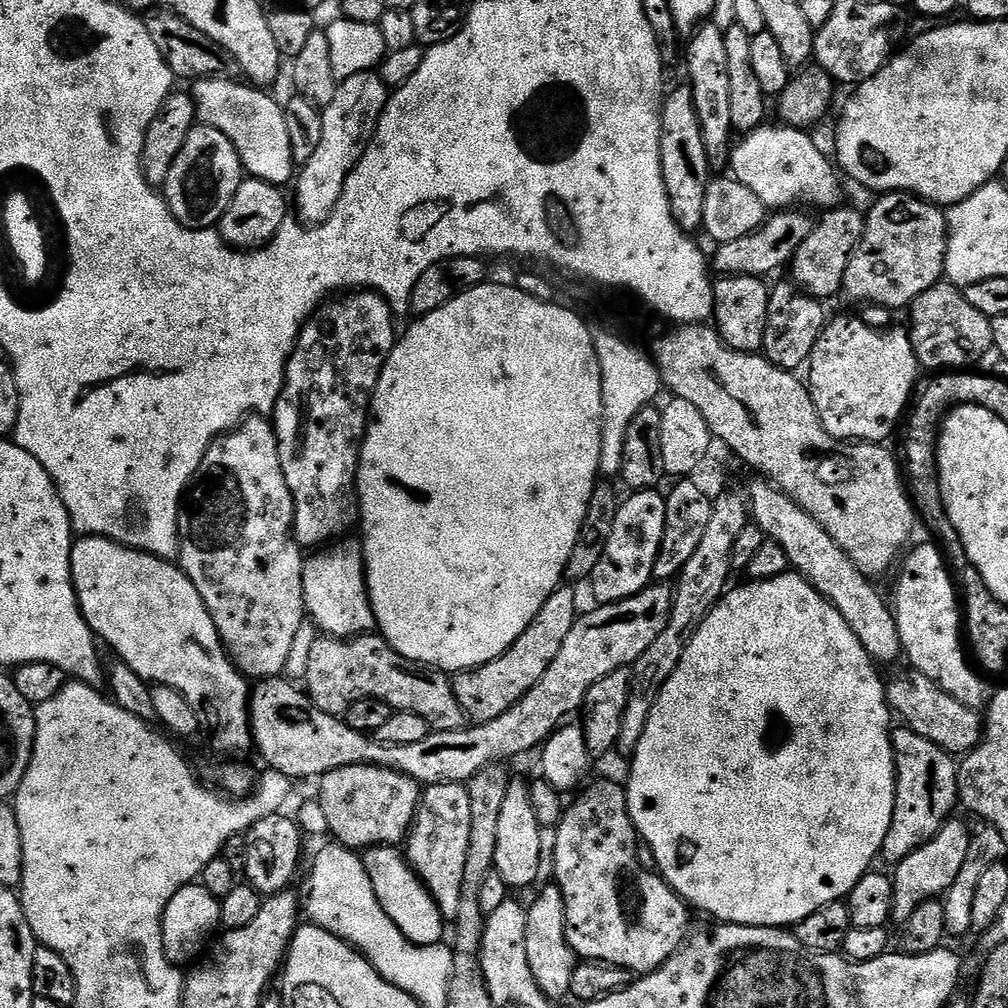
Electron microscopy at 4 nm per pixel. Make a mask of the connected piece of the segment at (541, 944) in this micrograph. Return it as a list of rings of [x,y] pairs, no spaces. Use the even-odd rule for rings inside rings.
[[[549,886],[536,896],[533,904],[527,905],[528,917],[524,931],[524,949],[526,962],[530,962],[530,970],[548,999],[563,1001],[563,996],[570,993],[570,981],[574,978],[574,970],[578,963],[576,952],[566,938],[566,906],[559,888]]]

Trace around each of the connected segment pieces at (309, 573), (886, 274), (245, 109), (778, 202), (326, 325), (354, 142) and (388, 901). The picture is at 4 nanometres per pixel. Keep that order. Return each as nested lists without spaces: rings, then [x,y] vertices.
[[[352,538],[341,539],[309,555],[304,562],[304,606],[311,623],[325,636],[362,636],[376,628],[372,599],[368,597],[364,550],[359,539],[348,539]]]
[[[890,192],[879,197],[872,209],[867,209],[864,237],[858,242],[854,254],[848,259],[843,295],[852,300],[871,302],[889,310],[907,309],[930,286],[941,283],[948,249],[948,217],[937,205],[921,200],[915,194]]]
[[[209,78],[195,81],[197,121],[214,130],[222,130],[222,134],[230,138],[234,150],[240,156],[240,165],[244,167],[249,177],[284,186],[284,183],[288,179],[291,181],[294,176],[290,130],[286,126],[284,104],[272,96],[267,96],[264,93],[267,91],[257,90],[247,83],[239,84],[236,80],[228,79]]]
[[[756,126],[744,141],[730,152],[731,175],[739,184],[754,190],[765,209],[788,210],[801,200],[819,210],[835,208],[841,203],[840,180],[835,163],[811,140],[807,131],[779,126]]]
[[[375,290],[349,291],[317,311],[300,331],[296,347],[292,349],[284,375],[284,389],[270,419],[278,438],[282,474],[286,474],[286,484],[290,486],[296,507],[292,534],[301,549],[319,549],[357,527],[360,496],[356,493],[356,471],[360,469],[360,445],[364,443],[368,429],[372,391],[378,386],[378,378],[398,339],[392,312],[393,305]]]
[[[376,70],[354,74],[354,78],[346,78],[337,83],[334,102],[325,104],[322,108],[322,142],[318,142],[318,150],[314,150],[310,162],[299,169],[298,179],[295,181],[294,212],[301,216],[297,217],[305,225],[324,224],[336,214],[346,178],[362,159],[372,141],[376,124],[388,105],[389,95],[388,85]]]
[[[381,846],[367,849],[362,856],[366,866],[366,874],[370,874],[370,886],[374,886],[374,894],[378,898],[378,906],[386,910],[386,918],[406,934],[410,942],[418,946],[434,946],[445,939],[446,921],[438,910],[438,902],[428,893],[428,887],[421,882],[408,857],[399,847]]]

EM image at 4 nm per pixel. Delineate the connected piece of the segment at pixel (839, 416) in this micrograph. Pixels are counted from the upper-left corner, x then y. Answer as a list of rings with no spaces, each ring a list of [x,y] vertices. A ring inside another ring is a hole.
[[[855,315],[840,316],[837,320],[829,319],[825,323],[824,333],[818,338],[810,361],[810,369],[812,368],[810,391],[822,426],[834,438],[866,444],[888,442],[884,440],[891,438],[896,423],[900,419],[900,423],[905,419],[910,401],[917,391],[922,369],[914,354],[911,335],[905,329],[903,332],[896,327],[872,328]]]

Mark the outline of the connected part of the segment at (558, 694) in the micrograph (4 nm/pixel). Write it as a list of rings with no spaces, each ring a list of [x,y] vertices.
[[[653,582],[638,594],[634,594],[625,600],[619,600],[616,604],[601,604],[593,607],[593,612],[577,615],[574,622],[574,630],[562,642],[562,650],[550,662],[550,670],[542,674],[538,686],[534,686],[519,700],[506,714],[494,718],[494,722],[485,724],[472,724],[454,730],[453,732],[429,731],[422,742],[413,742],[411,746],[388,746],[379,744],[371,735],[350,730],[348,723],[338,716],[331,716],[318,706],[308,696],[307,691],[300,692],[295,683],[287,678],[273,678],[259,681],[250,692],[250,719],[252,722],[252,738],[255,751],[260,751],[262,759],[268,763],[267,767],[273,772],[281,772],[284,776],[299,782],[307,776],[319,778],[330,770],[338,770],[342,766],[354,766],[355,764],[377,764],[383,768],[393,768],[396,772],[406,774],[411,780],[421,786],[429,784],[464,784],[478,770],[482,770],[487,764],[508,762],[511,756],[524,756],[527,752],[535,753],[543,745],[544,741],[565,723],[571,712],[579,713],[584,707],[584,695],[598,682],[598,678],[606,678],[606,674],[614,674],[614,670],[627,668],[636,663],[650,642],[662,634],[662,630],[668,621],[668,615],[672,609],[672,597],[674,588],[668,582]]]

